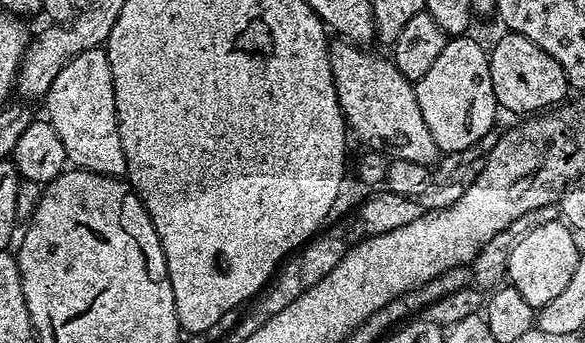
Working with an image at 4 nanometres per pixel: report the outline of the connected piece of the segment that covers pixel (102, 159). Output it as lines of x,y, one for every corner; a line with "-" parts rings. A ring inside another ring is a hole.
101,47
91,48
67,61
63,65
63,69
59,70
59,75
51,83
49,91
46,92
43,105
45,105
44,118
48,119
55,129
55,133
59,133
59,141
63,141
63,149
67,149
69,163
74,168
114,177
125,175
123,145
119,141
119,129
117,128
115,85
111,77
109,56

